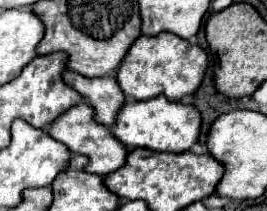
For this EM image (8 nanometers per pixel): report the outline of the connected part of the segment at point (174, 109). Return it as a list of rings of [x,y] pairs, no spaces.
[[[157,96],[153,100],[145,102],[125,102],[125,108],[121,108],[117,116],[117,124],[111,128],[111,132],[127,146],[127,148],[147,148],[155,152],[173,152],[183,154],[191,150],[193,144],[199,142],[201,134],[201,112],[191,104],[181,102],[169,102],[165,96]]]

